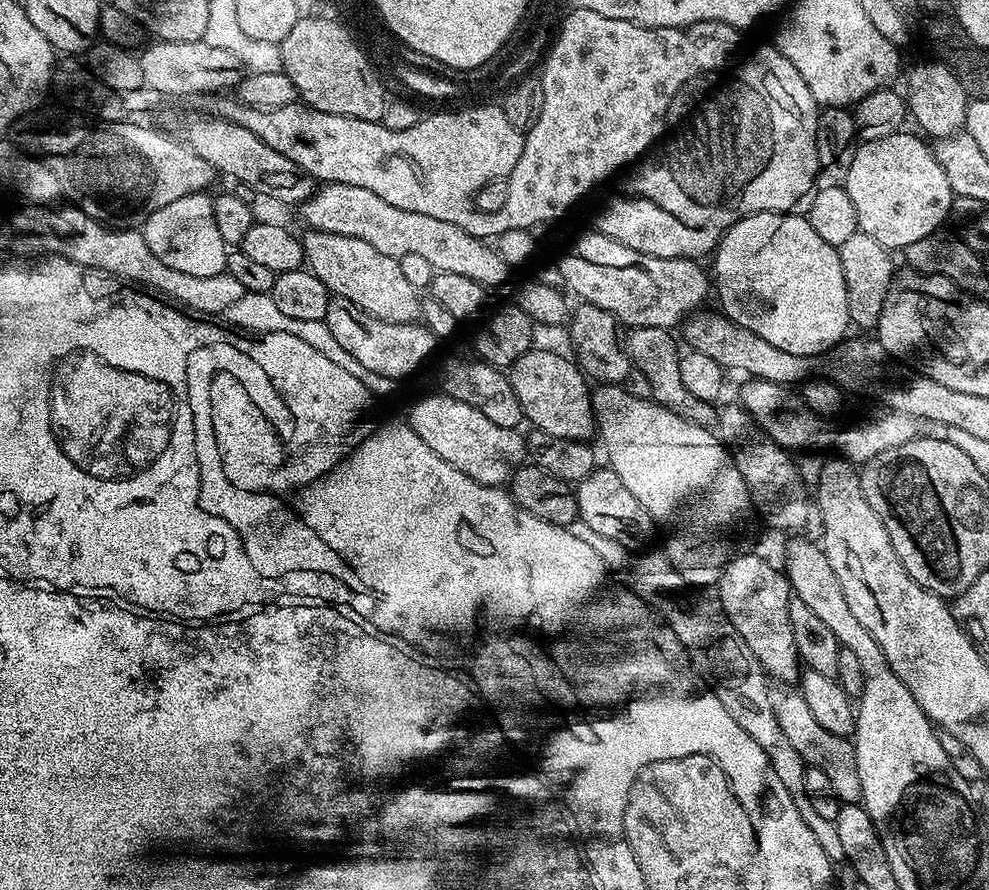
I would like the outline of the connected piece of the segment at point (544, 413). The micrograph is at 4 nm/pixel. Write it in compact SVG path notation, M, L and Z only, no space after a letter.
M533 346L507 369L508 380L514 386L514 394L518 394L518 402L522 402L525 421L532 428L554 434L554 438L588 442L598 432L592 407L593 393L590 388L588 392L590 384L580 371L580 365L575 359L565 356L548 348Z

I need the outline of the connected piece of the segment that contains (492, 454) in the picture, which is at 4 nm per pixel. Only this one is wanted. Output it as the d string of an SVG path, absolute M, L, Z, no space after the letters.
M443 394L435 395L424 396L421 400L413 402L412 409L406 416L406 423L412 427L414 434L418 434L418 438L422 438L422 442L426 442L426 446L430 446L434 454L438 454L438 458L450 462L454 470L462 470L462 474L474 478L479 484L496 486L501 482L511 480L513 472L526 460L525 437L519 436L521 433L517 429L498 426L495 422L490 422L486 414L474 410L474 406L466 406L466 402L458 402L458 398L450 398Z

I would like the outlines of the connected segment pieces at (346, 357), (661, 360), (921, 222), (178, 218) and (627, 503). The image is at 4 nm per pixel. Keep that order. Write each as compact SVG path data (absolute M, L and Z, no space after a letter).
M245 291L242 298L236 299L230 306L226 306L222 316L233 329L244 334L294 334L294 338L302 338L302 342L306 342L314 350L319 350L324 357L330 358L330 362L342 366L342 370L348 371L352 377L358 378L358 382L362 382L362 386L366 386L366 390L371 392L373 397L388 396L395 388L398 388L397 381L377 374L374 370L369 370L368 367L362 366L362 362L358 362L358 358L351 356L334 339L334 334L330 334L330 326L325 320L309 322L306 318L290 318L283 310L278 310L278 305L269 293Z
M658 326L628 328L623 337L624 350L628 354L631 367L646 374L646 379L650 382L651 399L674 414L698 426L711 429L716 422L717 409L712 404L702 402L702 398L694 398L694 394L686 390L686 385L683 384L678 371L678 362L682 352L681 349L676 349L676 340L672 335L669 329Z
M901 130L886 138L863 141L853 152L850 170L842 182L850 202L854 202L859 231L889 250L903 250L910 242L937 235L940 223L949 219L952 210L954 197L950 182L946 182L946 170L938 166L935 151L916 136Z
M207 191L178 198L178 202L162 206L162 210L154 210L154 214L150 214L148 221L142 225L142 231L154 258L174 270L183 270L198 278L210 278L210 274L218 274L228 267L228 252L222 242L222 234L218 234L212 196Z
M611 466L593 468L589 476L578 481L574 491L576 505L580 511L579 523L590 526L590 530L594 530L594 534L614 538L614 542L633 550L644 550L651 545L648 543L652 540L654 525L650 514L642 506L642 502L638 502L638 498L634 498L634 494L630 494L630 490L626 490L622 478L618 478L618 474L614 474Z

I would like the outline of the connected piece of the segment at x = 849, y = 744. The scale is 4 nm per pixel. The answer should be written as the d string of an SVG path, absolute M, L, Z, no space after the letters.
M776 686L769 691L770 706L774 710L774 718L778 718L778 726L786 734L786 739L802 754L805 765L822 770L826 778L830 778L830 790L840 799L841 804L859 804L862 794L862 782L858 778L856 750L853 741L846 736L830 734L830 730L814 719L814 714L806 707L806 698L792 686Z

